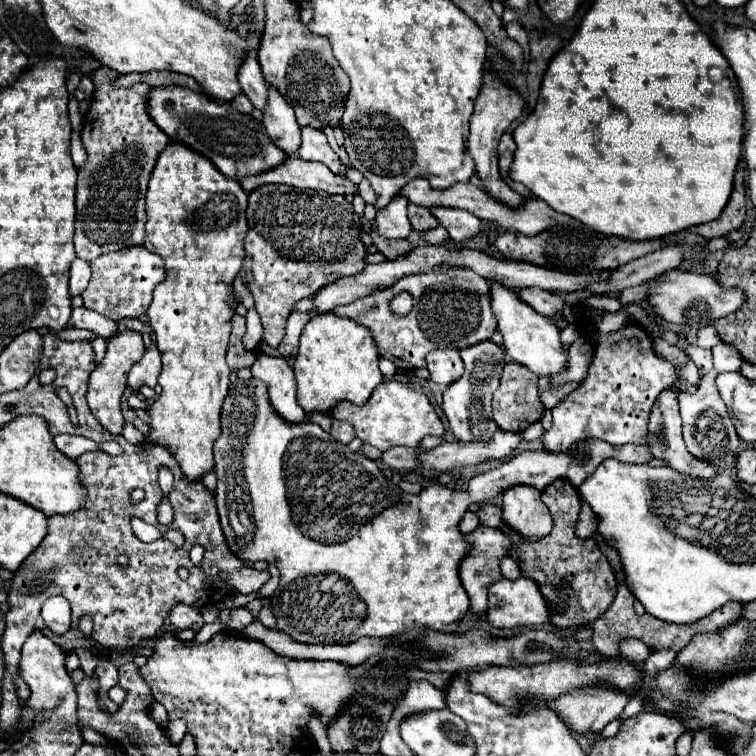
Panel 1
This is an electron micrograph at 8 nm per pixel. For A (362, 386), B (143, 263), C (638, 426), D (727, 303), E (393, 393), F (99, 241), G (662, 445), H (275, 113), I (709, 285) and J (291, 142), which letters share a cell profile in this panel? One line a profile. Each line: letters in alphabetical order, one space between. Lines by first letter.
A
B
C
D I
E
F
G
H J

